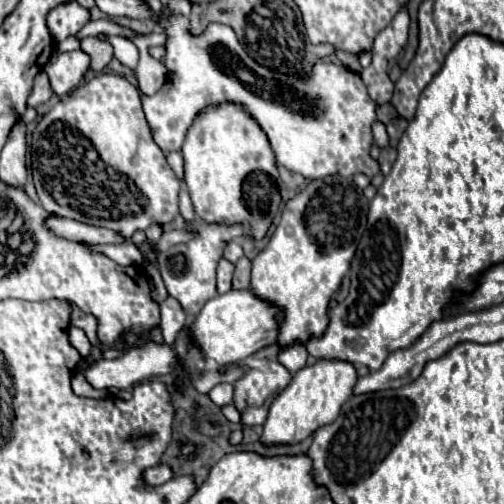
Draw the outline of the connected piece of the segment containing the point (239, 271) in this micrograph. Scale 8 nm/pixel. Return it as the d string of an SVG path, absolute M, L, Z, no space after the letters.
M241 257L235 263L235 275L233 275L233 289L247 289L251 281L251 261L247 257Z

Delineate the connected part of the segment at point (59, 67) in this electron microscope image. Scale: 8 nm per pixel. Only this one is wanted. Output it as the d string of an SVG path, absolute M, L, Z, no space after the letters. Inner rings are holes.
M81 49L69 51L69 53L59 53L59 57L45 67L45 71L51 79L53 91L59 97L63 97L71 89L75 89L79 85L79 81L83 79L85 71L89 69L89 63L91 63L89 55Z

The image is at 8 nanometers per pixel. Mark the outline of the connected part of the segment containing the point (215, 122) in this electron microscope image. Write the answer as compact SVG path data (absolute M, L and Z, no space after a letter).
M239 103L205 107L189 127L181 149L185 159L185 183L195 213L205 223L247 223L253 237L261 239L277 209L279 173L265 131Z

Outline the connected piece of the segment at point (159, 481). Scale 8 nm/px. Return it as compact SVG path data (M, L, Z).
M153 465L153 467L149 467L149 469L143 471L143 481L145 481L147 485L153 485L153 487L167 483L171 477L173 477L173 473L171 473L171 469L165 467L165 465Z

